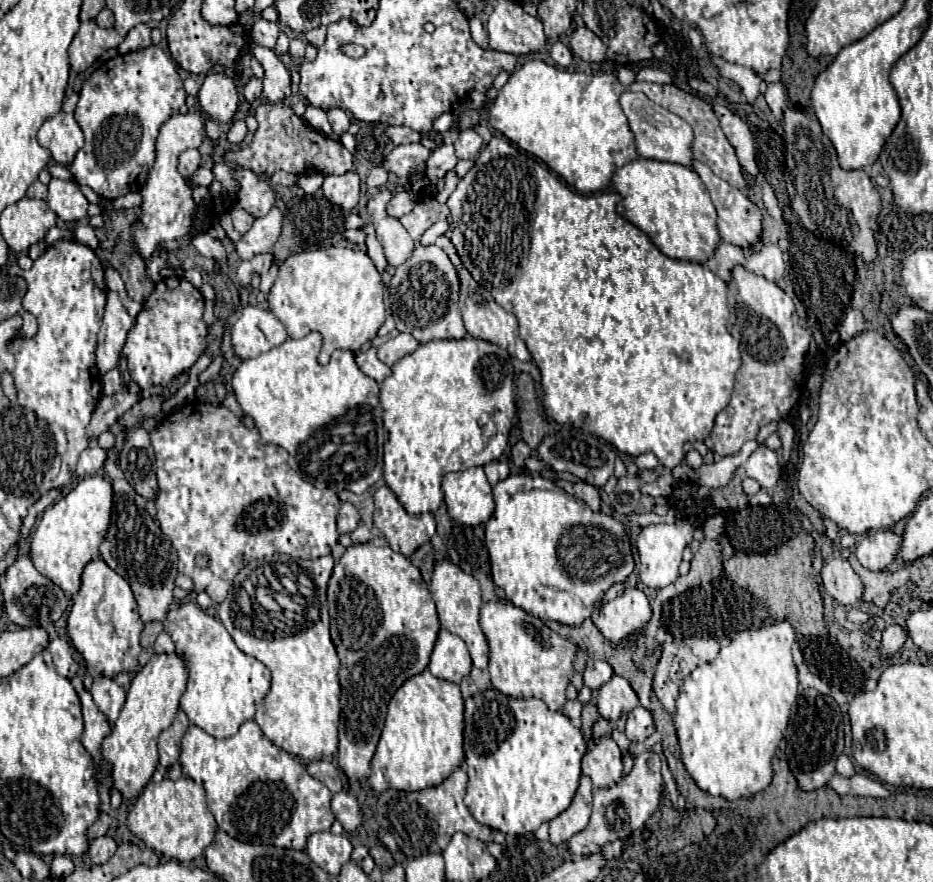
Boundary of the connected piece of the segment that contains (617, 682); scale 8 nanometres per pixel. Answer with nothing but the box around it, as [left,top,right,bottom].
[597,675,639,721]

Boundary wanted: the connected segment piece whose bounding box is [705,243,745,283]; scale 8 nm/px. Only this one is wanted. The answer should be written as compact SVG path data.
M721 243L713 257L705 263L709 271L713 271L717 277L721 277L725 283L731 281L731 271L735 265L745 265L745 255L739 247L733 247L729 243Z

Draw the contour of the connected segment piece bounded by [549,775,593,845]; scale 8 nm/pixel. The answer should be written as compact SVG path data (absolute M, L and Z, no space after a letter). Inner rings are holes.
M583 775L569 809L549 821L549 841L553 845L567 843L567 839L571 839L575 833L587 827L591 815L591 801L593 801L591 795L593 795L591 781Z

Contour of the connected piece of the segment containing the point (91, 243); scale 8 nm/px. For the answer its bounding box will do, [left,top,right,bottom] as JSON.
[73,225,99,250]

